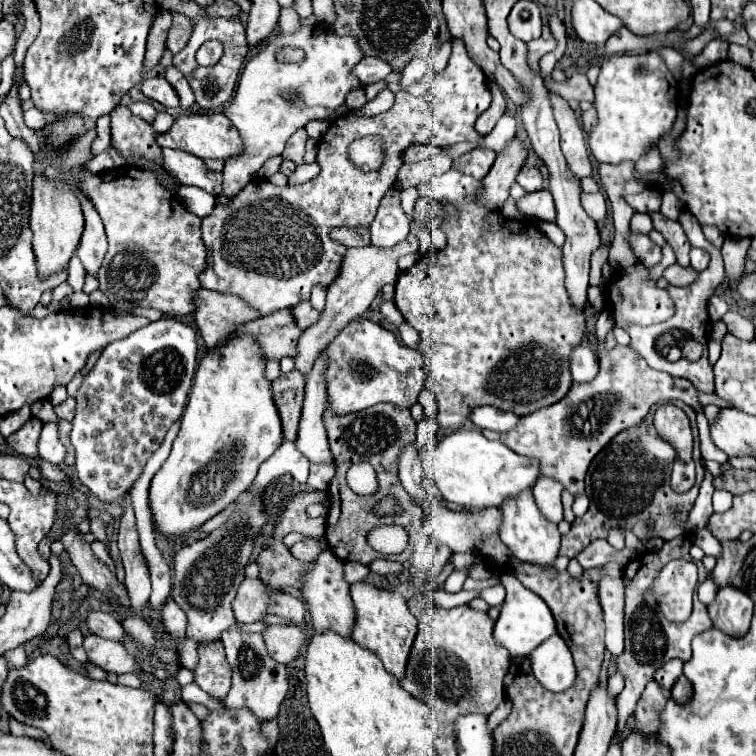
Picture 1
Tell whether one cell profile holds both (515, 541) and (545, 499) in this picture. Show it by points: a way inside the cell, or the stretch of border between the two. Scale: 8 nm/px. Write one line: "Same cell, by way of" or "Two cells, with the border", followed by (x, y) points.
Two cells, with the border (532, 490), (534, 501), (536, 502), (536, 505), (538, 506), (540, 513), (544, 515), (546, 519), (552, 521), (552, 523), (557, 524)

